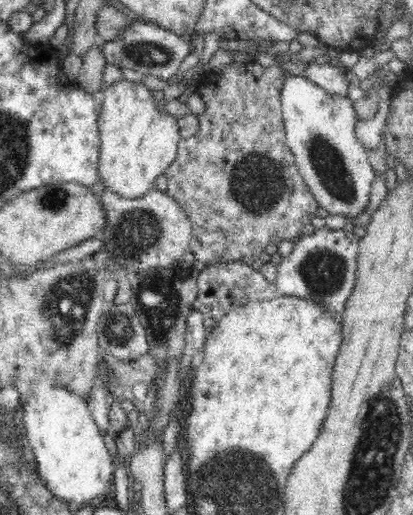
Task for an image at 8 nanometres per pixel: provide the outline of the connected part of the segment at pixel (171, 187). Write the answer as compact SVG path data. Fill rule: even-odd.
M257 61L245 63L227 64L221 71L205 72L205 77L199 81L196 90L205 102L205 112L199 118L200 127L194 137L182 139L178 146L176 161L165 171L168 189L166 195L175 199L177 203L186 211L192 223L192 234L188 248L183 257L185 261L191 261L197 270L201 272L208 266L217 262L239 261L251 266L260 257L260 252L265 252L265 247L269 243L278 244L280 241L297 238L303 231L305 225L309 225L314 217L320 214L320 207L317 205L315 197L311 194L307 183L299 177L295 164L295 157L286 143L286 130L281 113L281 89L285 81L286 71L281 67L263 67Z

